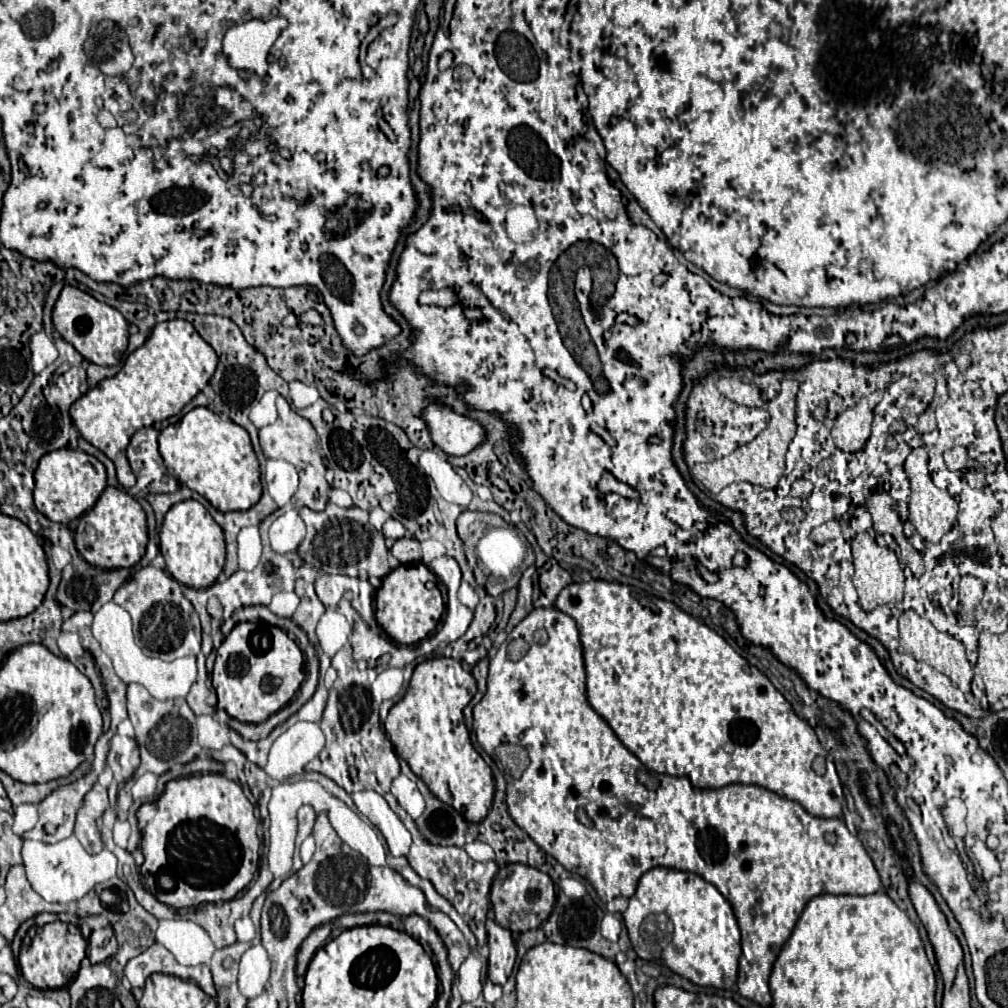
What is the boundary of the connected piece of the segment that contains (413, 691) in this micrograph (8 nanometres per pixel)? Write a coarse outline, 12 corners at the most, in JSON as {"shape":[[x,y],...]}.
{"shape":[[453,658],[413,670],[383,724],[413,774],[467,822],[487,816],[491,768]]}

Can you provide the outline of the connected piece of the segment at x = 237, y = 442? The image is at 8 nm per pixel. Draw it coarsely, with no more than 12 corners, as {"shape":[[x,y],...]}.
{"shape":[[209,408],[161,430],[171,476],[221,512],[261,498],[247,430]]}

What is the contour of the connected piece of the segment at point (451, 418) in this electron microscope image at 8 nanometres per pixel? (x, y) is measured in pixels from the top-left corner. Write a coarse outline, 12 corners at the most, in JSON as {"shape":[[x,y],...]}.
{"shape":[[445,406],[423,412],[433,442],[465,456],[483,428]]}

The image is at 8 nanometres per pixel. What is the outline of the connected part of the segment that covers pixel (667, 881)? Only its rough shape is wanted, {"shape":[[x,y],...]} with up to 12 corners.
{"shape":[[645,872],[623,920],[639,958],[697,986],[737,982],[721,892]]}

